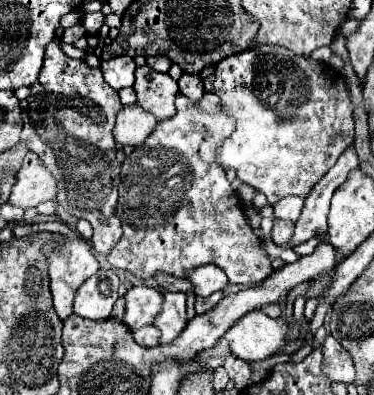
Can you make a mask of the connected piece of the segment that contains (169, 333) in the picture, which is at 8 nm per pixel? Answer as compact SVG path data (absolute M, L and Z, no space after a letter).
M165 292L163 308L155 316L153 324L161 330L161 344L169 344L173 338L177 338L187 324L185 294L183 292Z

